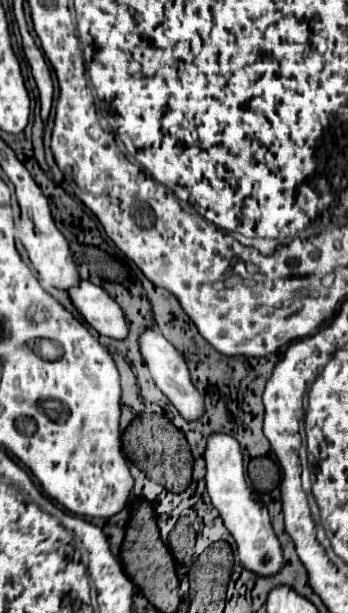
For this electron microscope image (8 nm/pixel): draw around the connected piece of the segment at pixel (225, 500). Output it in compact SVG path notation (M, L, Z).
M211 433L207 437L207 447L205 447L203 459L207 463L207 475L205 475L207 493L211 497L213 507L219 511L225 527L229 529L229 533L237 541L241 565L257 575L261 575L261 573L275 575L283 565L281 547L279 547L279 541L273 533L267 507L263 507L253 497L253 491L247 485L245 467L243 467L243 453L241 453L237 439L233 439L231 435L225 435L225 433Z

